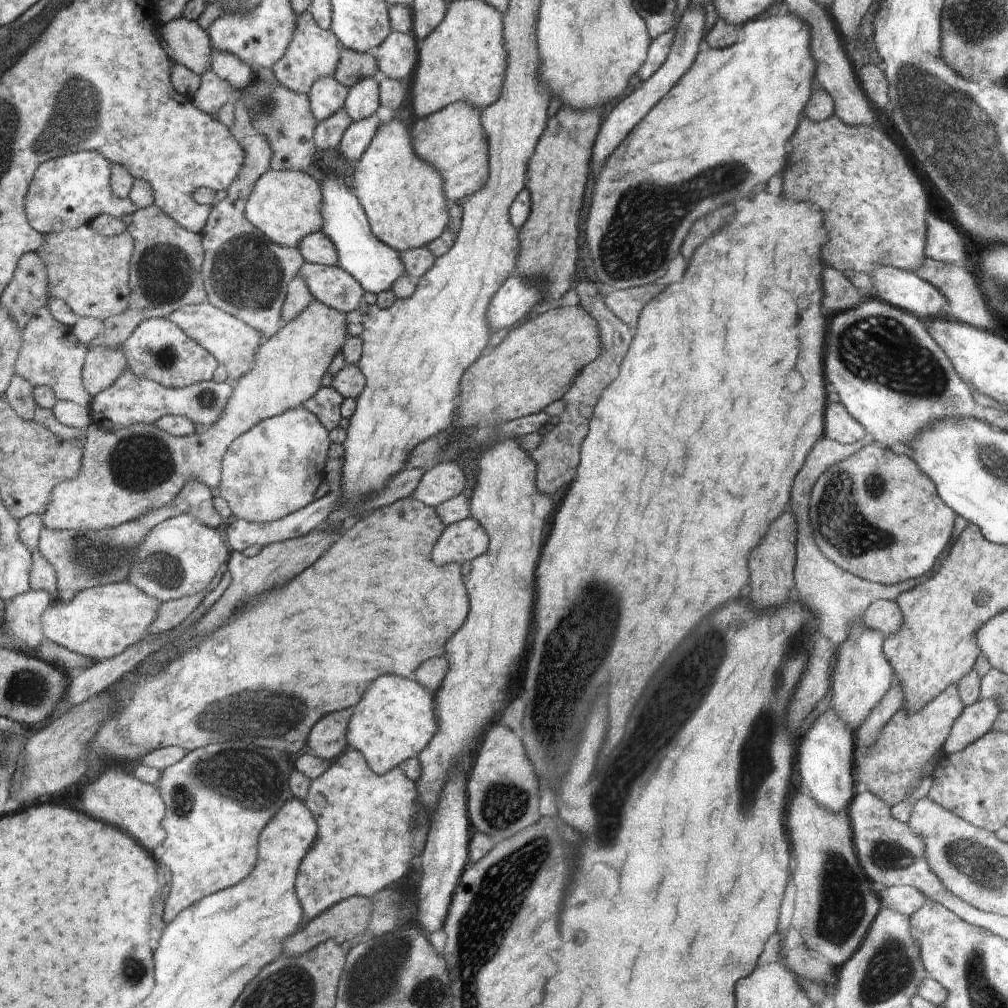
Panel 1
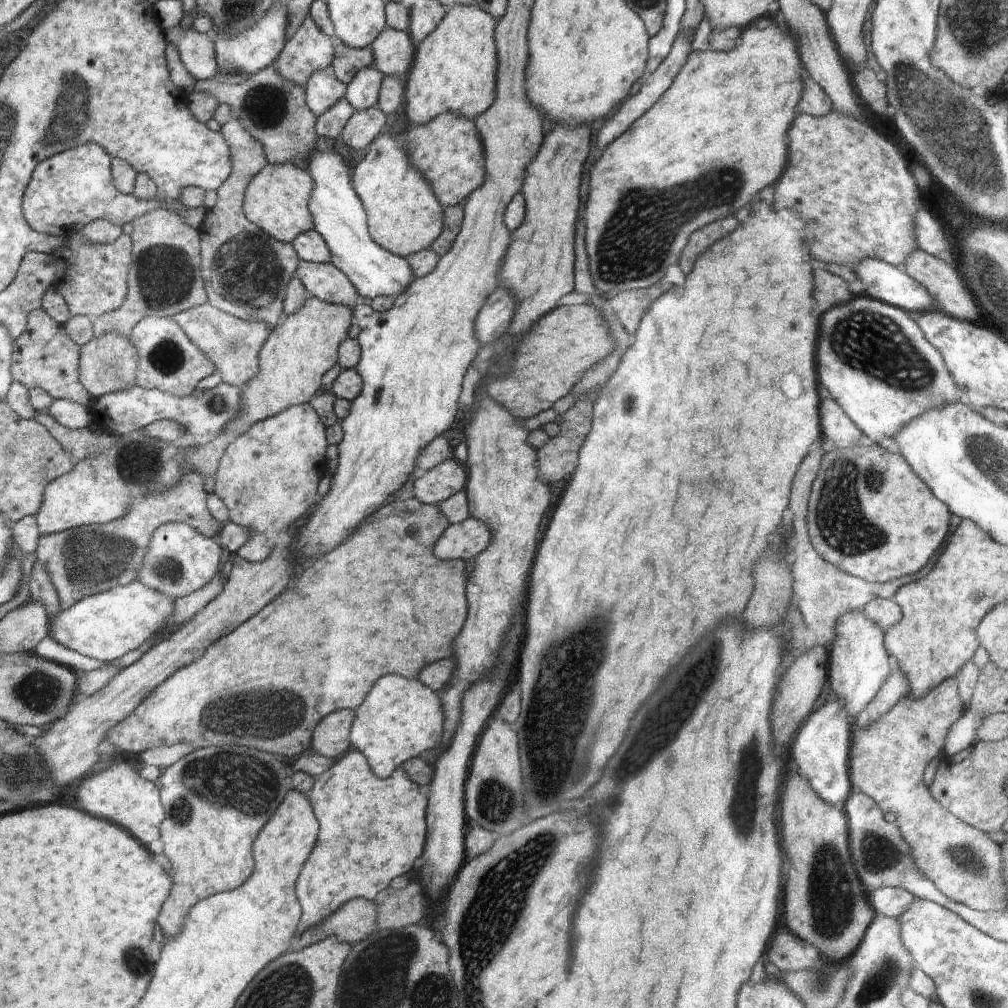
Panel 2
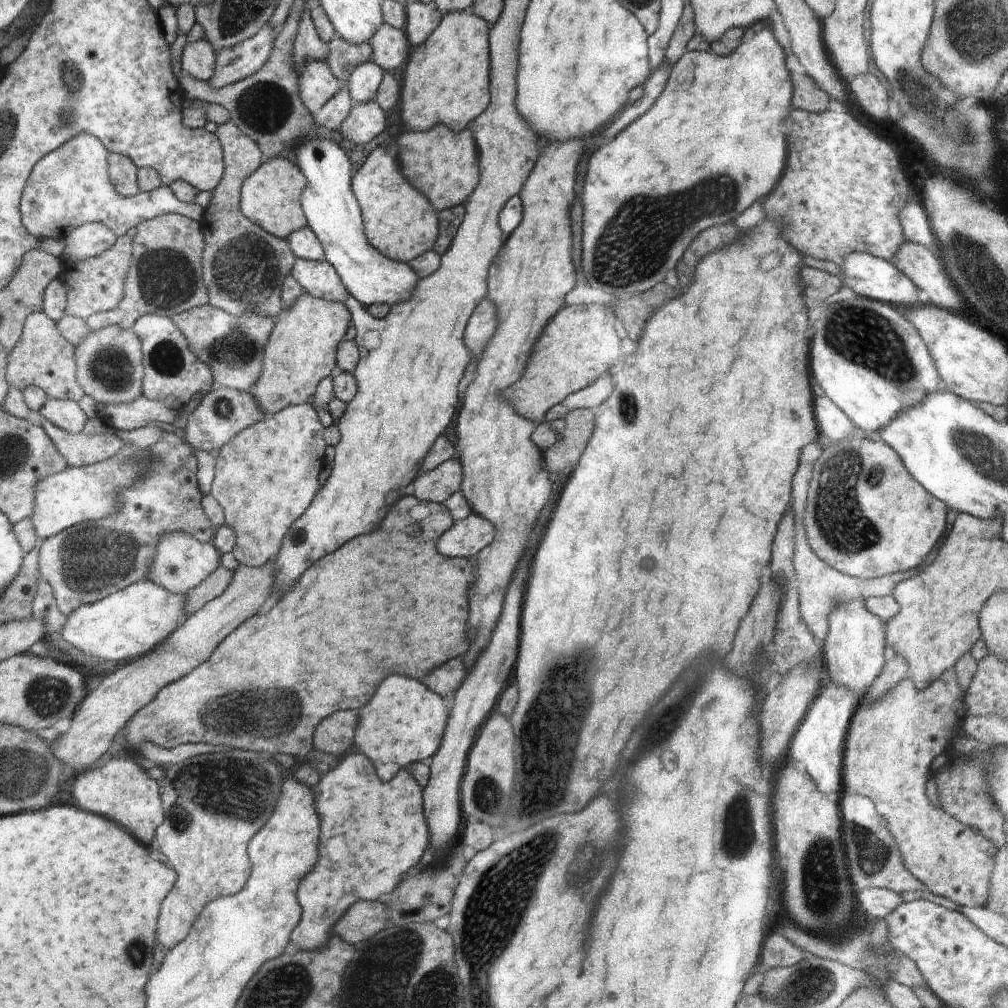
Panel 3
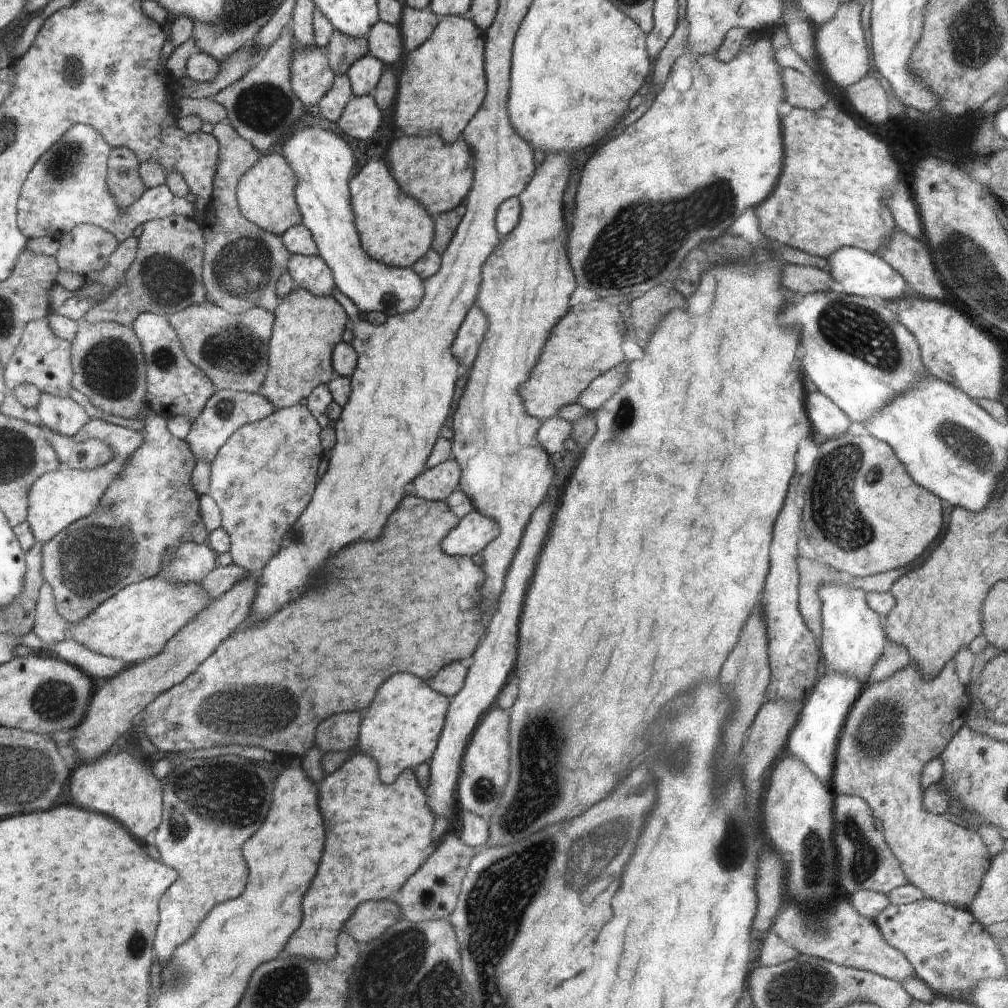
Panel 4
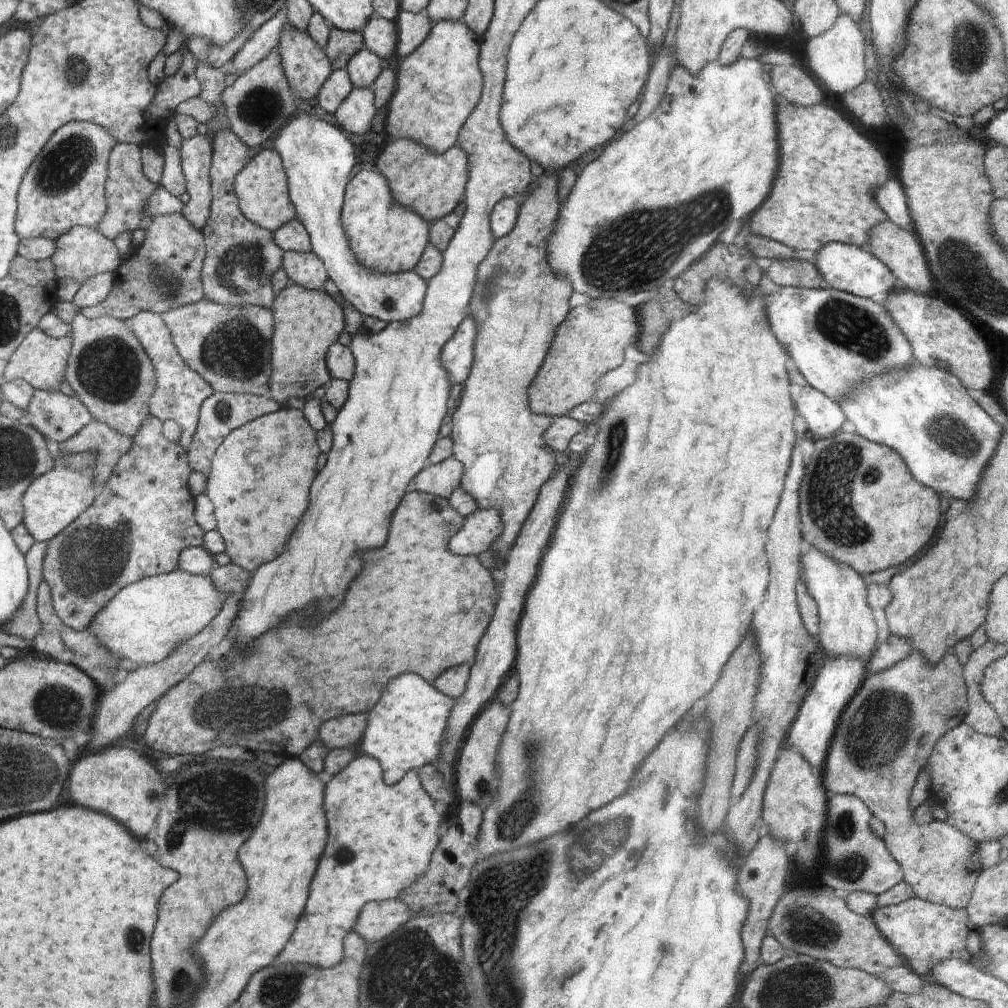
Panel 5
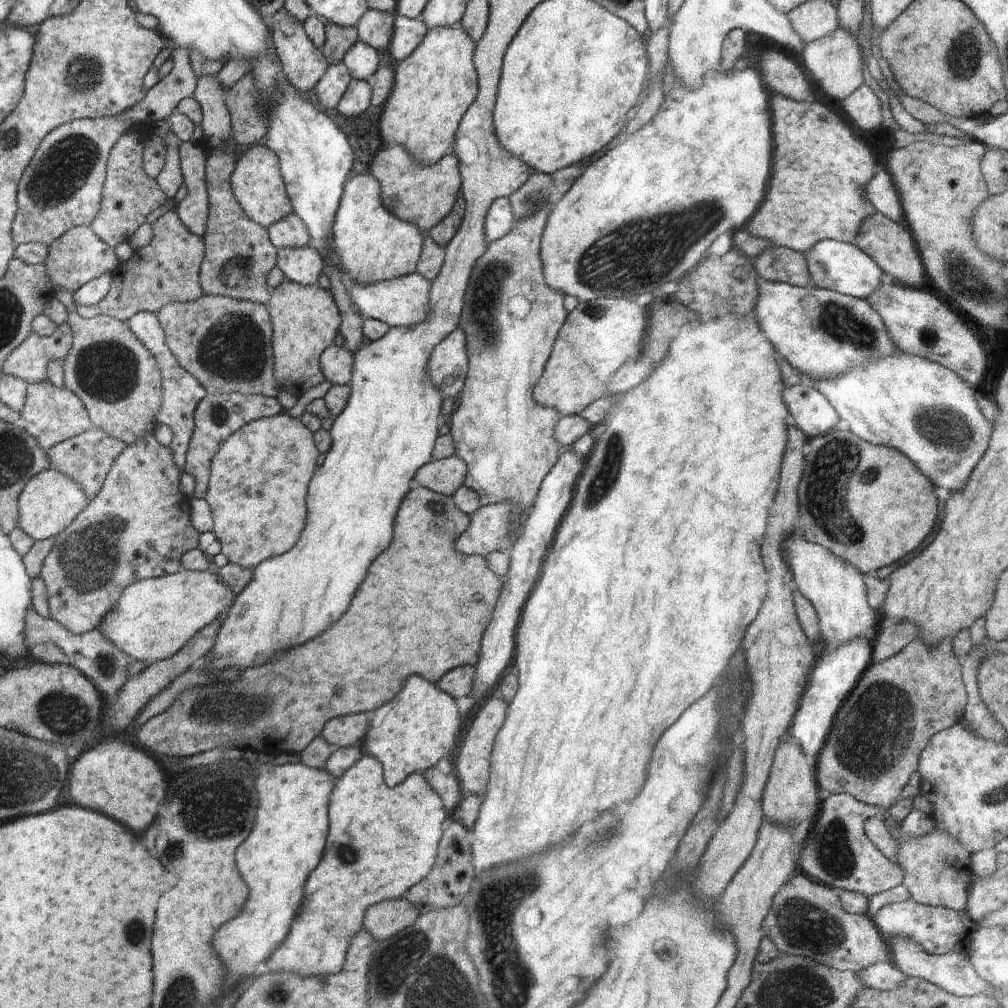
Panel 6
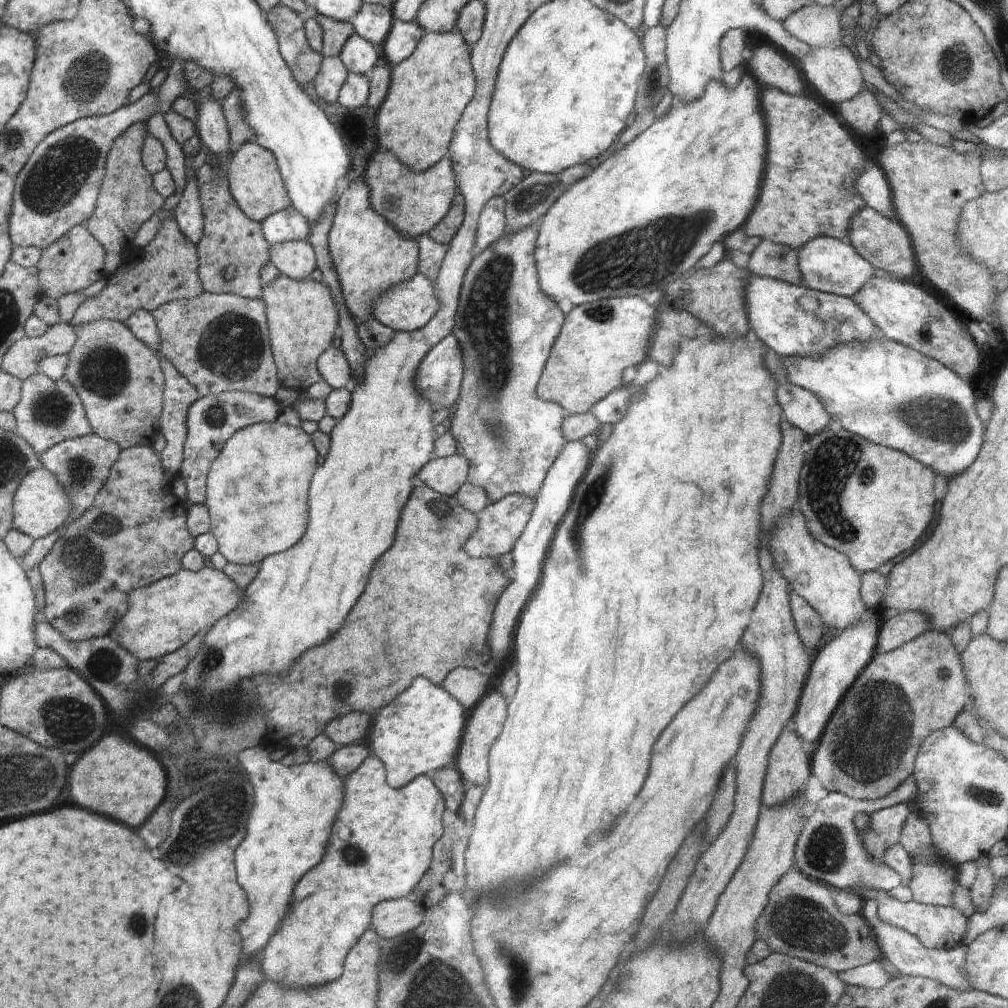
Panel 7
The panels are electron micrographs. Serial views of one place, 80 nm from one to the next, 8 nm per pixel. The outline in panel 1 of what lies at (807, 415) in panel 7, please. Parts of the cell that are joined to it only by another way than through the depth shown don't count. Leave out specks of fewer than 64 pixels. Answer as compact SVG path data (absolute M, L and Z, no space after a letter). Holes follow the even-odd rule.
M842 403L828 404L824 414L824 436L842 444L854 444L867 436L865 430L848 414Z

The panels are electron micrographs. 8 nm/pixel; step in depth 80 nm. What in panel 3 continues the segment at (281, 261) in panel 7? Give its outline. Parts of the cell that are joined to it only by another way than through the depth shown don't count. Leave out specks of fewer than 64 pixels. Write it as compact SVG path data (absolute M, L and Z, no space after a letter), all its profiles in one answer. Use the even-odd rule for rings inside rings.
M297 259L291 275L300 283L304 292L319 299L344 303L350 298L337 269L326 260Z

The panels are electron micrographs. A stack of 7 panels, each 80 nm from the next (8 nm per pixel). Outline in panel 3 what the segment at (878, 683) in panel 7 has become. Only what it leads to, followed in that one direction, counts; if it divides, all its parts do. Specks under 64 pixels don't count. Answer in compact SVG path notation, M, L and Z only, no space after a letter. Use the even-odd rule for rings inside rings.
M948 668L925 689L917 689L913 680L906 676L900 680L900 684L890 688L890 692L878 696L878 700L862 702L858 706L847 728L841 764L844 793L859 794L873 802L877 813L887 822L887 829L896 841L906 870L925 885L930 893L938 895L946 904L957 909L985 905L997 850L978 831L952 818L942 808L935 807L928 800L925 790L932 761L939 754L948 752L967 717L965 692L961 689L954 668Z

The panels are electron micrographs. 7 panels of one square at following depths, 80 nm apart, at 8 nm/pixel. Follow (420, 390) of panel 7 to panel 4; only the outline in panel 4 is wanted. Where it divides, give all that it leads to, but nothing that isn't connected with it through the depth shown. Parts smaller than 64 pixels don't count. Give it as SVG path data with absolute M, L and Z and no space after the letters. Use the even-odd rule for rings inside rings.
M474 306L461 324L457 335L458 344L453 344L452 348L453 352L458 352L463 374L469 373L473 363L476 362L486 332L488 332L488 318L480 307Z

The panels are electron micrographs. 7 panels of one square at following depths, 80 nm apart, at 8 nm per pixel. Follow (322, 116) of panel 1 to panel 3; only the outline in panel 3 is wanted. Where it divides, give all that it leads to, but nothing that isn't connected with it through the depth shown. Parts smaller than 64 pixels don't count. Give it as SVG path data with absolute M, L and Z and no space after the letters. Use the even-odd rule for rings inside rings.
M308 59L297 79L301 101L312 114L322 108L343 85L325 60Z

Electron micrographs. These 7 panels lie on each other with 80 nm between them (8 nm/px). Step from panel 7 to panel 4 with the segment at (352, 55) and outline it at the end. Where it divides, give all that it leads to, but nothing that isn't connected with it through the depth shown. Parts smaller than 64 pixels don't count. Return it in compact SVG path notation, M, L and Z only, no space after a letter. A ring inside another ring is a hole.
M369 52L352 64L347 75L354 96L372 94L385 69L386 65Z

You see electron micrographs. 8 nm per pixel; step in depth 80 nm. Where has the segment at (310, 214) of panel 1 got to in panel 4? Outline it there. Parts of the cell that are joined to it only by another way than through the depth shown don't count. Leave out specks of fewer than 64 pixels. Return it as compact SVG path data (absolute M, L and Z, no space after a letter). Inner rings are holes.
M279 150L267 152L238 182L236 198L242 216L273 235L284 235L290 227L302 223L294 198L297 177Z

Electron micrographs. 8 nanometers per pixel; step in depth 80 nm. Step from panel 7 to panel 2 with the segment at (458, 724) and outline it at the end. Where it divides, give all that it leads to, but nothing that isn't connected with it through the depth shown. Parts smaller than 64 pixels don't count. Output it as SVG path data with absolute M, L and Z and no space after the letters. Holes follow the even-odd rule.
M396 674L378 680L378 688L366 696L355 711L357 718L350 731L355 748L368 758L373 772L382 779L389 777L410 759L428 755L442 742L445 710L440 697L418 678L408 679Z

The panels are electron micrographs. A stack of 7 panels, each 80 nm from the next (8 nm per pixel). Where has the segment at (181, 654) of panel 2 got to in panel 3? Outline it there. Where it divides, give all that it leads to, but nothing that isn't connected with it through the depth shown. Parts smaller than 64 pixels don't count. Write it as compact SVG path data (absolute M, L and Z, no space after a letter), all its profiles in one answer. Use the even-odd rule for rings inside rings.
M273 562L260 568L239 565L233 572L228 588L216 599L205 602L204 606L190 614L160 647L98 676L90 694L70 719L69 730L50 743L51 752L54 752L57 759L66 761L69 772L72 768L82 771L88 769L110 748L116 734L129 724L134 714L152 703L161 688L176 683L210 659L230 632L236 631L244 623L244 618L253 617L258 612L272 591Z

